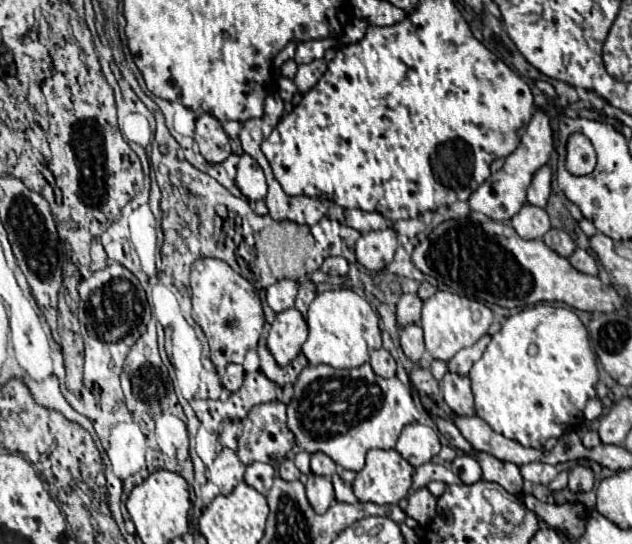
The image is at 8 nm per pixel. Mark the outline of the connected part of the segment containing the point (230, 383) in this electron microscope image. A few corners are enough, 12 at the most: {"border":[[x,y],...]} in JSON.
{"border":[[231,363],[221,377],[225,389],[237,391],[245,377],[243,367]]}

